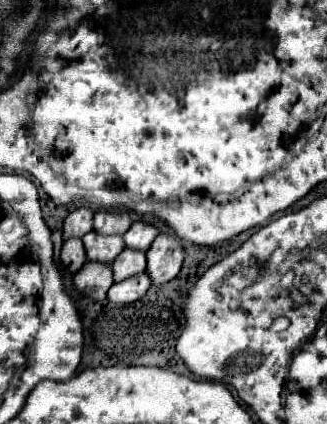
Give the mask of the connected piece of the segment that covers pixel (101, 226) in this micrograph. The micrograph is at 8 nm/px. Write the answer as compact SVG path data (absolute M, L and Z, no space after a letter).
M99 210L95 212L93 232L101 236L125 234L131 226L131 216L127 210Z

